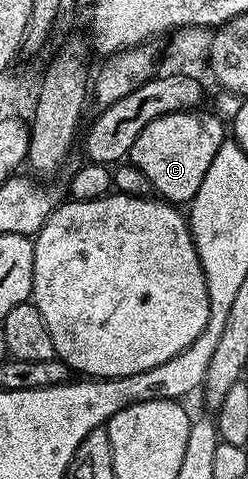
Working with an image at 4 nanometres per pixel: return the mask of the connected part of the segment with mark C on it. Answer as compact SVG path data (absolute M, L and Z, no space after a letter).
M204 110L179 111L150 121L127 154L131 163L150 177L153 192L173 205L191 204L210 161L214 161L214 153L226 142L225 124L211 110Z

